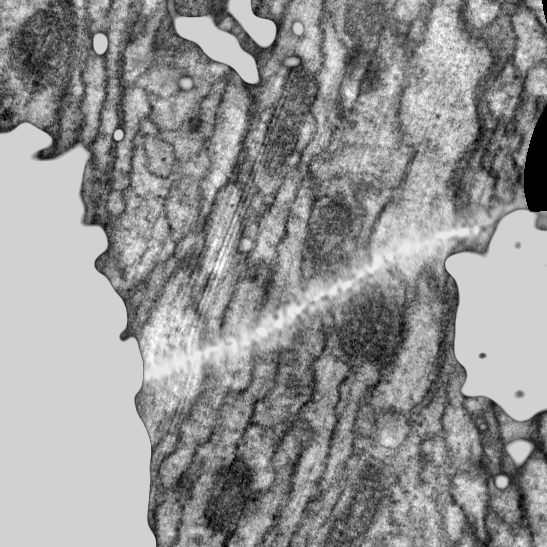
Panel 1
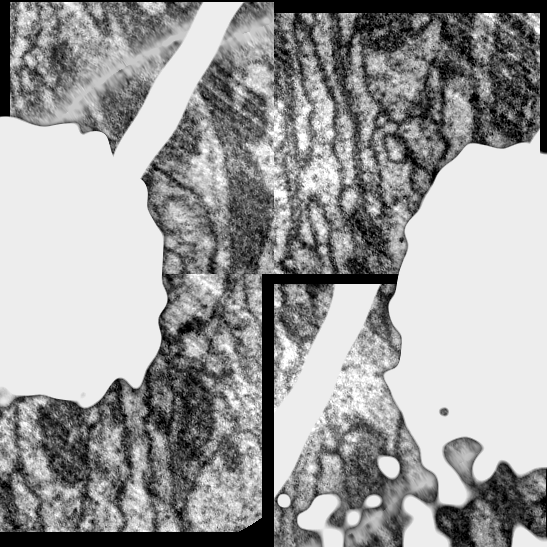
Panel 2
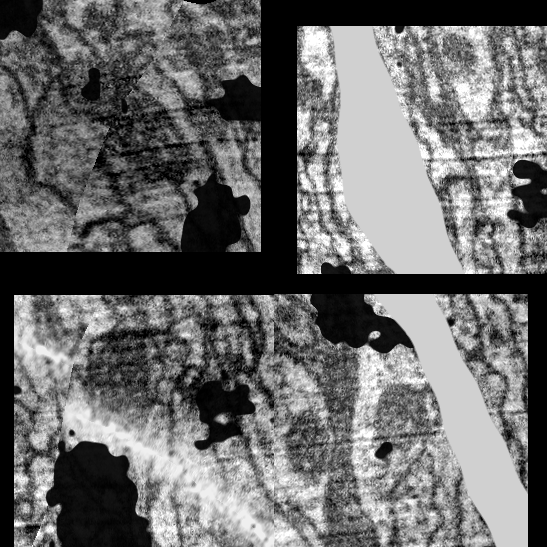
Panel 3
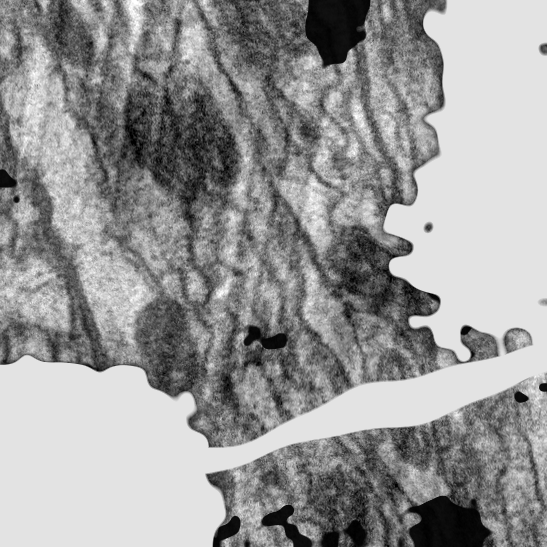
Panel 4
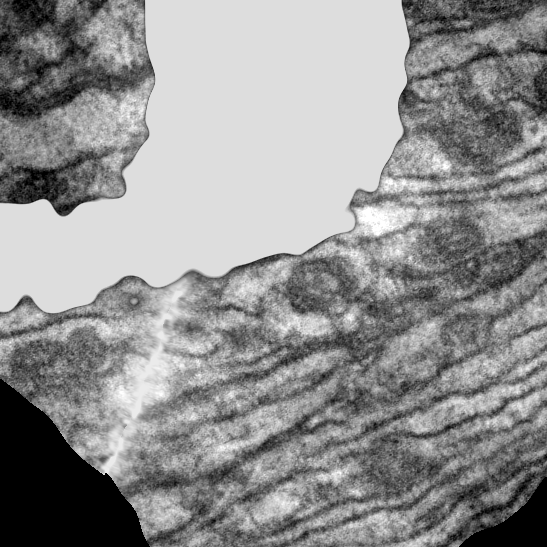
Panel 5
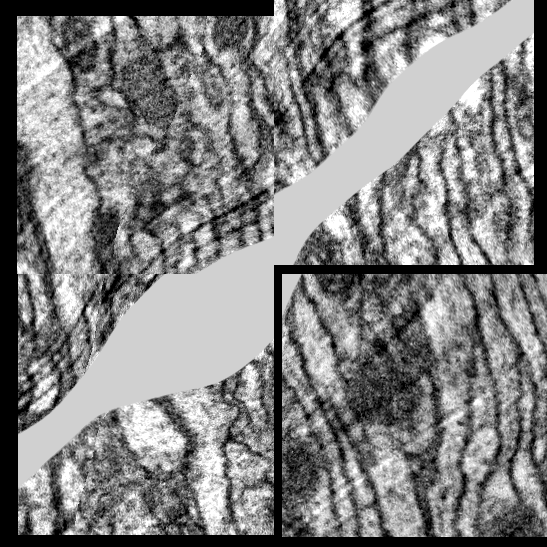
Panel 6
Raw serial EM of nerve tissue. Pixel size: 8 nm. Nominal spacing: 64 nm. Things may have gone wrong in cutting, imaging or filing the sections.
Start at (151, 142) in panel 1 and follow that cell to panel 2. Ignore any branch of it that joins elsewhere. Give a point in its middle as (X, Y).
(397, 146)

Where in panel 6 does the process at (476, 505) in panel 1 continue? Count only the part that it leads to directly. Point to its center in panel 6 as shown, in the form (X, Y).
(46, 386)

